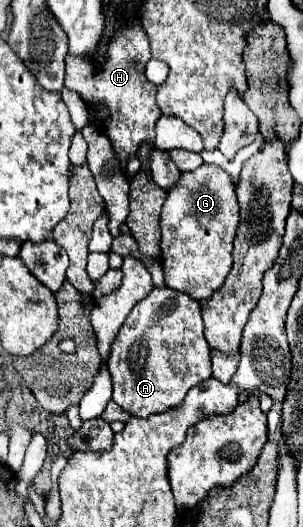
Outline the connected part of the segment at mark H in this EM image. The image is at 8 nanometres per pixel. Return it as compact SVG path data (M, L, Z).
M133 18L131 22L123 24L111 38L107 46L105 60L99 64L95 60L73 56L69 54L65 58L67 72L65 72L65 88L73 90L81 96L81 100L87 106L103 106L109 110L109 118L103 120L101 126L95 126L101 130L113 150L119 158L121 172L127 174L127 160L129 156L137 154L141 144L153 144L155 142L155 122L159 120L161 112L155 102L157 86L151 84L145 76L145 64L151 60L149 40L147 34L139 22L139 18Z

